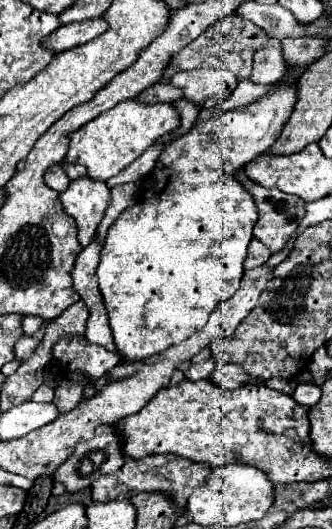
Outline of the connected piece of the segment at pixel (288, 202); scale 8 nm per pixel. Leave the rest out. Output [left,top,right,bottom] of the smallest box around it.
[239,172,305,252]

